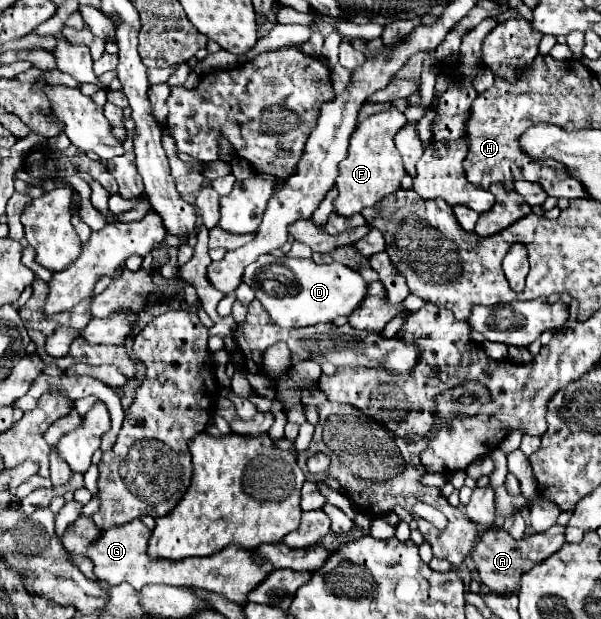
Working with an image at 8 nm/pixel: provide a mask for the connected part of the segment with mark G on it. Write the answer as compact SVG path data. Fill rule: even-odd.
M139 519L129 521L125 525L117 525L113 529L103 531L87 549L87 557L93 563L93 573L97 579L107 581L109 585L119 585L127 581L137 591L145 585L161 583L161 585L181 585L181 587L199 587L207 591L215 591L225 595L231 601L245 603L245 595L255 589L271 569L271 565L251 559L247 549L239 549L239 545L229 545L221 553L209 557L193 557L181 561L165 561L165 559L149 559L147 557L147 539L151 537L151 529L147 529Z

